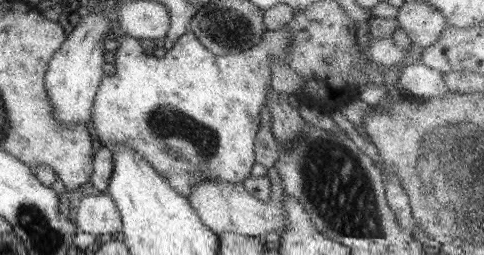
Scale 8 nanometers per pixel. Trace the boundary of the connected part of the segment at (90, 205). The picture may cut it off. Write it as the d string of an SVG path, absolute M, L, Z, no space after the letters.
M104 192L98 195L86 195L80 199L76 208L76 231L94 237L121 231L121 221L114 203Z

